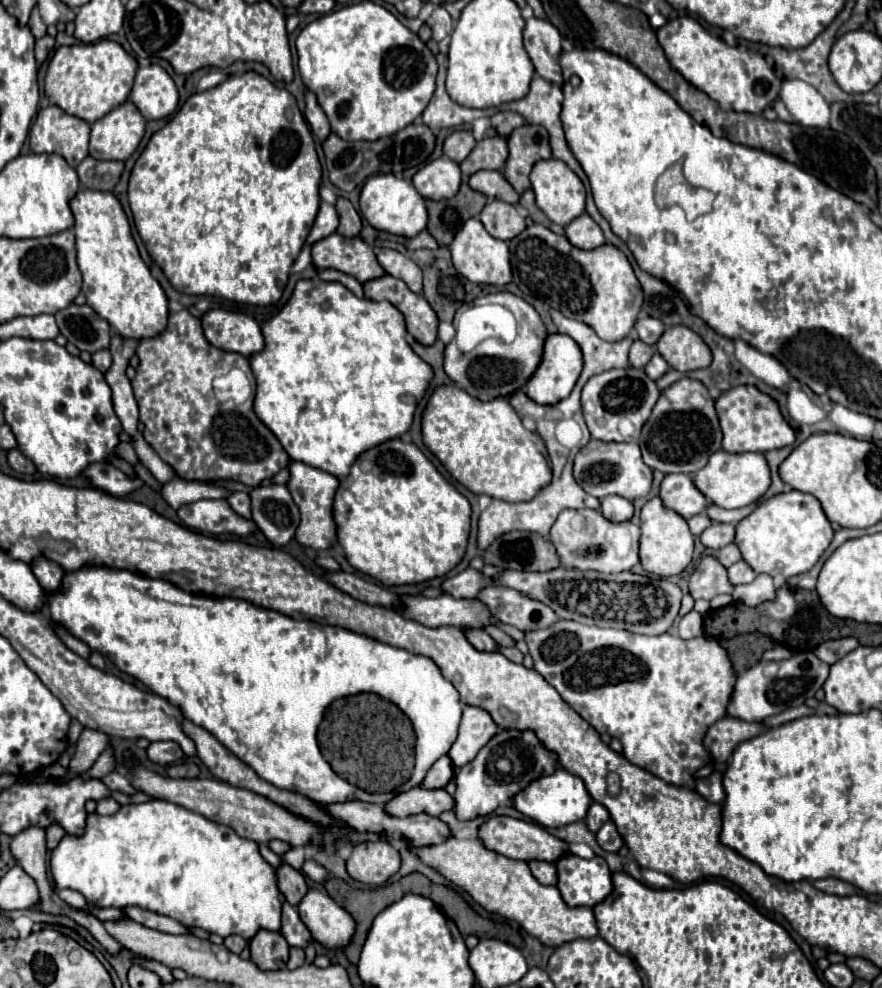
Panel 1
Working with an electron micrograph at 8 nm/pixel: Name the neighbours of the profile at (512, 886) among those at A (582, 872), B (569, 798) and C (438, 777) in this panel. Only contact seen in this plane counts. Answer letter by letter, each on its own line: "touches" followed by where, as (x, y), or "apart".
A: touches (567, 904)
B: apart
C: apart

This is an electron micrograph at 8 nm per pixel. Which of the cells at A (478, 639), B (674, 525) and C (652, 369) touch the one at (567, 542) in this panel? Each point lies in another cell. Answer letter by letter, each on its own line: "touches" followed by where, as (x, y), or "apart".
A: apart
B: touches (638, 543)
C: apart

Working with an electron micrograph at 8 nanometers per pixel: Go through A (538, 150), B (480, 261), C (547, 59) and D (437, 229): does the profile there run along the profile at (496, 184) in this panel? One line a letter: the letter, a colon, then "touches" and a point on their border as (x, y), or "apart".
A: touches (509, 182)
B: apart
C: apart
D: touches (476, 190)

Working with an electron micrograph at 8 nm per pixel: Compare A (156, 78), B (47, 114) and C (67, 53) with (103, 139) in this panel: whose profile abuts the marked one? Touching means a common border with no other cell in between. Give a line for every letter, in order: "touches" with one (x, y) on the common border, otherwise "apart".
A: touches (138, 109)
B: touches (88, 138)
C: touches (109, 111)

